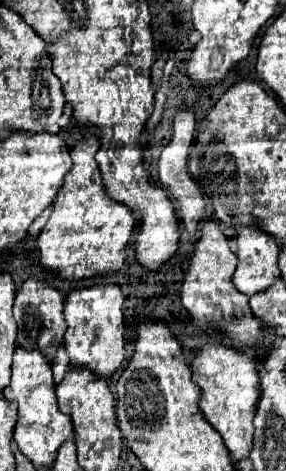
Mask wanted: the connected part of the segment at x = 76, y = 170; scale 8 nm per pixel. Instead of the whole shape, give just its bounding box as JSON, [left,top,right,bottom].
[36,135,136,281]

